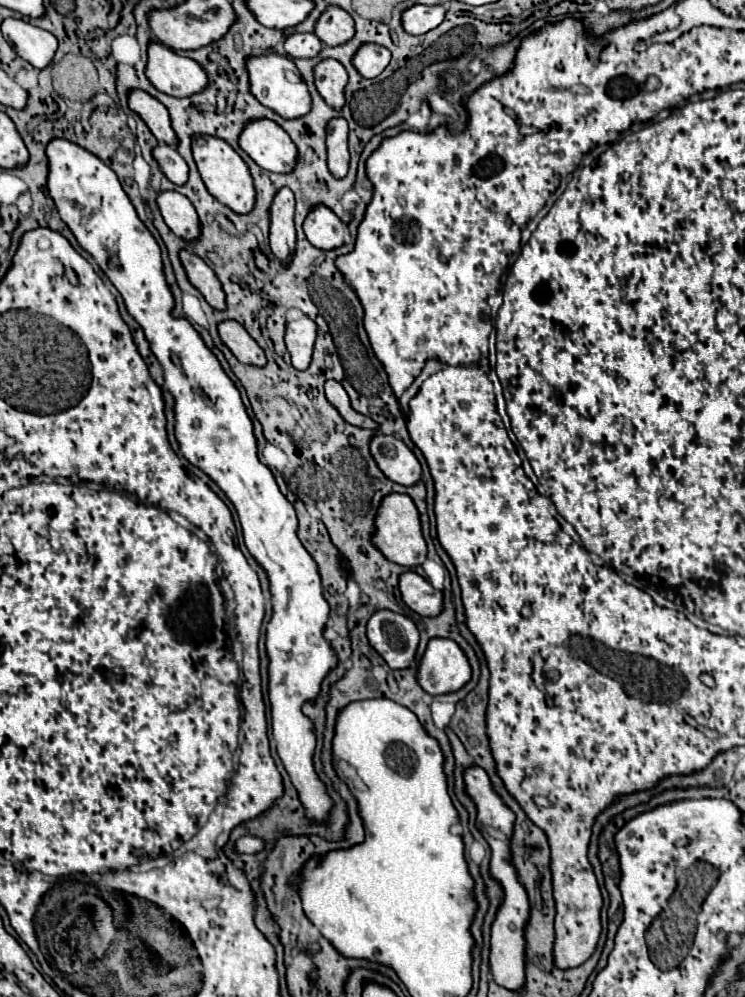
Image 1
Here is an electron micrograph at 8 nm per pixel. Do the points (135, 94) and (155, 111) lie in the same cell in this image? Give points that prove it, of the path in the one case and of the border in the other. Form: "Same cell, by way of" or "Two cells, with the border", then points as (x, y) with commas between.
Same cell, by way of (143, 102)

